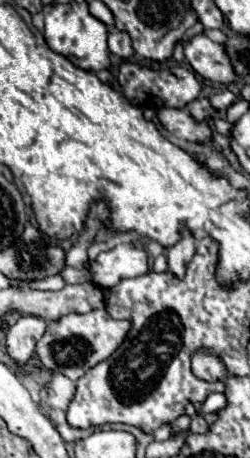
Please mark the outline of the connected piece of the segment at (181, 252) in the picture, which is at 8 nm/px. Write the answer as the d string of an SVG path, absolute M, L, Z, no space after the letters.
M187 228L181 230L179 242L173 244L171 248L167 248L165 254L167 254L167 260L169 260L169 272L173 272L175 276L183 276L189 260L195 254L195 236L193 236L193 232L189 232Z

